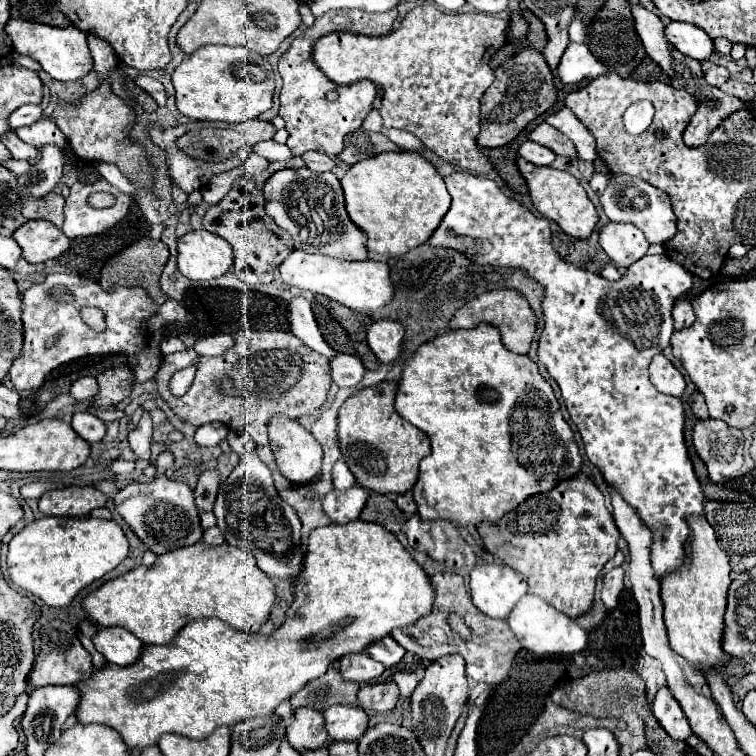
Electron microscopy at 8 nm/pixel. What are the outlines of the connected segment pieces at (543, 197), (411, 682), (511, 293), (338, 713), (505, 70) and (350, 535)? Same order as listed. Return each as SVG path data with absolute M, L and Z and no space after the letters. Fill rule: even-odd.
M517 158L517 168L527 182L531 202L539 214L557 222L559 228L571 236L589 238L589 234L593 232L593 228L597 224L597 212L575 176L571 176L565 170L557 170L557 168L549 168L549 166L547 168L533 166L531 162L527 162L523 158Z
M403 672L403 674L395 674L395 682L399 686L401 698L409 698L417 686L417 676L411 672Z
M503 288L503 290L491 290L491 292L485 292L485 294L477 296L475 300L465 304L453 316L449 326L451 328L473 328L473 326L477 326L481 322L487 322L487 324L499 328L501 340L503 340L507 350L511 350L515 354L527 354L529 352L531 342L533 342L533 334L537 330L537 316L529 308L529 302L525 300L525 296L521 296L517 290Z
M345 704L329 706L323 712L323 716L325 716L325 728L331 740L355 742L365 734L367 722L369 722L365 710L357 706L345 706Z
M519 12L511 14L507 42L519 46L519 52L495 70L495 80L481 98L481 132L477 136L477 144L483 148L497 148L509 144L531 120L547 112L557 100L553 74L543 54L529 46L527 22Z
M363 520L327 524L309 534L305 570L295 582L295 602L279 630L271 636L259 636L243 634L217 618L191 622L169 644L145 646L137 662L129 666L105 664L93 670L87 680L77 682L81 700L75 716L81 724L103 724L117 730L129 750L155 746L167 732L201 740L219 726L235 726L239 720L269 716L309 680L323 676L333 660L363 650L365 644L389 636L395 628L417 622L433 610L433 602L431 578L385 526Z

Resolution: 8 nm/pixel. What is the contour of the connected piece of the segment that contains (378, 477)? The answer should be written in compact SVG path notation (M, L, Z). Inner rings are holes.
M381 382L377 386L361 388L345 400L337 420L343 462L361 486L381 494L403 494L411 490L419 476L421 458L431 452L427 434L397 416L393 408L395 392L397 382Z

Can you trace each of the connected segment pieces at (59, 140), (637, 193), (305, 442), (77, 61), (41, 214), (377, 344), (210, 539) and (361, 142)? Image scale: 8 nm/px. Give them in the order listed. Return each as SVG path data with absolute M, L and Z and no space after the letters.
M39 118L37 122L33 122L31 126L23 126L23 128L17 128L15 130L15 134L23 140L23 142L27 142L27 144L31 144L31 146L35 146L35 148L43 148L43 146L47 146L47 144L53 144L53 146L57 146L57 148L65 148L65 136L61 134L61 130L49 120L49 118Z
M599 158L595 160L595 172L605 174L609 178L607 188L605 188L605 192L599 198L599 202L601 202L601 206L603 206L603 210L605 210L605 214L607 214L609 220L635 224L639 230L643 230L645 238L651 244L663 244L663 242L667 242L673 236L673 232L677 230L677 226L675 226L675 214L671 210L671 200L669 200L669 196L663 190L651 186L649 182L645 182L645 180L641 180L637 176L611 174L607 170L607 166Z
M273 416L267 422L267 430L269 430L269 444L273 448L273 454L275 454L275 460L277 460L281 474L295 484L311 482L319 474L321 458L323 458L321 446L311 436L311 432L305 430L297 420L291 420L291 418L285 418L285 416Z
M9 20L5 26L5 32L9 34L13 48L19 54L25 54L25 56L31 56L33 60L37 60L41 64L41 68L47 74L51 74L55 80L61 80L61 82L81 80L93 68L91 50L87 46L87 34L75 26L53 28L53 26L45 26L45 24L37 24L37 22Z
M51 192L43 200L27 200L21 212L27 220L47 220L47 222L55 224L57 228L61 228L63 204L65 204L65 198L61 194Z
M373 320L367 330L367 344L379 362L393 362L399 356L399 346L405 336L405 326L397 320Z
M213 526L213 528L207 528L207 530L203 532L203 542L219 546L219 544L225 542L225 538L223 538L223 532L221 532L217 526Z
M359 128L357 132L353 132L353 136L349 136L349 140L345 140L345 152L341 152L339 158L345 164L353 166L363 158L371 158L381 152L403 152L403 148L393 144L381 132L367 132Z

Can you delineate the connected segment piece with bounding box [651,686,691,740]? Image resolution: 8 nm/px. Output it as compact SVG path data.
M663 686L657 690L653 698L653 716L659 720L659 724L667 730L667 734L675 740L687 740L691 734L687 716L681 712L677 700L669 696L669 686Z

